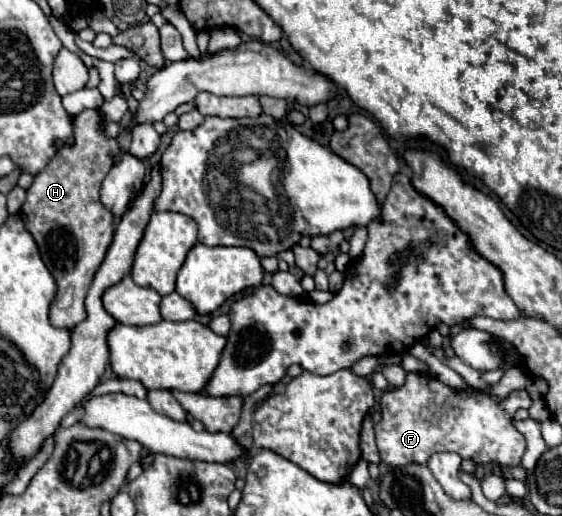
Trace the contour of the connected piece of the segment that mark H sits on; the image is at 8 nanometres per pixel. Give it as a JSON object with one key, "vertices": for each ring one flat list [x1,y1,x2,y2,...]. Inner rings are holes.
{"vertices":[[83,110,75,116,75,144,61,148,45,170,35,176,21,208,25,228,37,240,41,258,57,282,57,296,49,308,49,322,65,330,73,330,87,318,85,296,115,234,113,216,101,204,99,188,115,164,119,144,103,136,99,120,99,110]]}

